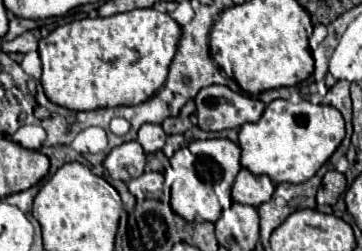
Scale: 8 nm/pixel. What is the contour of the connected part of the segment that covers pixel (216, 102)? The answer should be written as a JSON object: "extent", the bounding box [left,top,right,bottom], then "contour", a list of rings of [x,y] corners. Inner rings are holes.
{"extent":[194,86,266,132],"contour":[[[206,86],[198,92],[194,102],[198,108],[198,126],[214,132],[256,122],[266,106],[260,98],[232,92],[228,86]]]}

